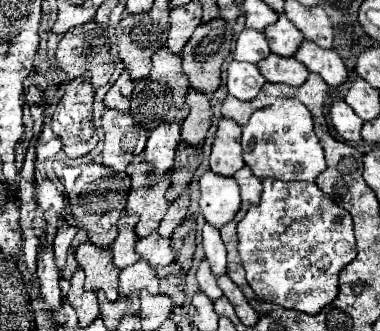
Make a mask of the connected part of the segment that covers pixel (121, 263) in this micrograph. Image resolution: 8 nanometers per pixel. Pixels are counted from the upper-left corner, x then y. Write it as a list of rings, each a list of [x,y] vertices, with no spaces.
[[[122,214],[120,220],[118,220],[120,234],[114,240],[114,244],[110,246],[110,250],[112,250],[112,256],[114,256],[114,264],[120,270],[140,260],[140,256],[136,256],[136,250],[134,250],[134,244],[138,240],[138,236],[134,232],[136,224],[138,224],[138,216],[136,214]]]

